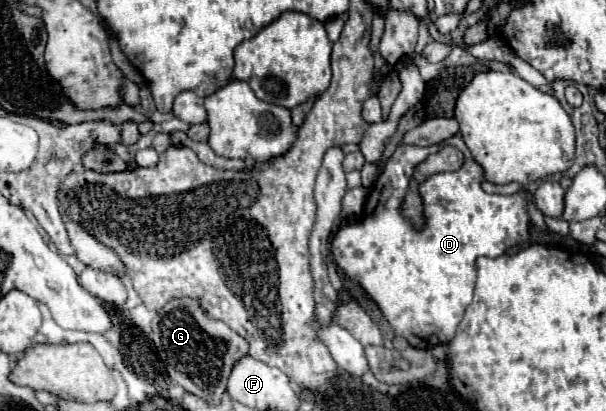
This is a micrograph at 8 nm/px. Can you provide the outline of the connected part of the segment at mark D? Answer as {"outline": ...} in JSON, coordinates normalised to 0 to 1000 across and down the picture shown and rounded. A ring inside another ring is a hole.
{"outline":[[[749,328],[749,333],[743,333],[743,338],[736,338],[736,343],[729,343],[729,348],[723,348],[723,353],[713,353],[713,358],[686,358],[686,353],[657,353],[657,363],[650,367],[650,377],[637,392],[637,401],[634,401],[634,416],[624,426],[624,436],[617,440],[617,450],[607,460],[607,484],[604,484],[604,499],[601,499],[601,518],[597,518],[597,533],[594,538],[578,538],[578,543],[568,543],[551,572],[548,572],[548,591],[545,591],[545,611],[548,611],[548,625],[551,625],[551,635],[554,635],[554,645],[558,650],[564,650],[564,659],[578,674],[578,679],[584,679],[584,684],[591,684],[594,689],[594,698],[617,727],[617,737],[627,747],[627,757],[630,757],[630,766],[637,771],[637,781],[647,791],[647,800],[650,800],[650,810],[653,815],[660,815],[660,820],[667,820],[680,844],[690,844],[690,849],[706,849],[706,844],[719,844],[719,839],[736,839],[736,835],[743,835],[746,825],[749,825],[749,815],[752,815],[752,796],[756,796],[756,786],[762,781],[762,766],[766,766],[766,757],[769,757],[769,747],[779,737],[779,713],[782,713],[782,693],[785,693],[785,630],[789,625],[825,625],[825,620],[832,620],[835,616],[835,606],[845,606],[845,601],[851,601],[851,596],[865,596],[865,591],[871,591],[871,577],[875,577],[875,528],[871,528],[871,494],[878,489],[878,474],[871,470],[871,465],[858,465],[858,470],[848,470],[848,474],[805,474],[805,470],[799,470],[795,465],[795,455],[792,455],[792,445],[795,445],[795,436],[799,436],[799,426],[795,426],[795,411],[792,411],[792,401],[779,387],[779,377],[776,377],[776,367],[772,367],[772,358],[766,353],[766,343],[762,343],[762,333],[759,328]],[[733,353],[749,353],[749,358],[756,358],[762,372],[766,372],[766,401],[756,411],[756,416],[746,416],[746,421],[716,421],[716,426],[710,426],[706,436],[700,436],[696,445],[693,445],[693,474],[696,474],[696,489],[700,489],[700,528],[703,528],[703,552],[696,557],[696,562],[686,562],[686,557],[680,557],[680,547],[663,528],[663,518],[660,518],[660,499],[663,499],[663,484],[667,484],[667,470],[673,465],[673,450],[677,450],[677,440],[680,440],[680,426],[683,426],[683,416],[686,416],[686,406],[693,401],[693,397],[700,397],[710,377],[716,377],[716,372],[723,372]]]}

